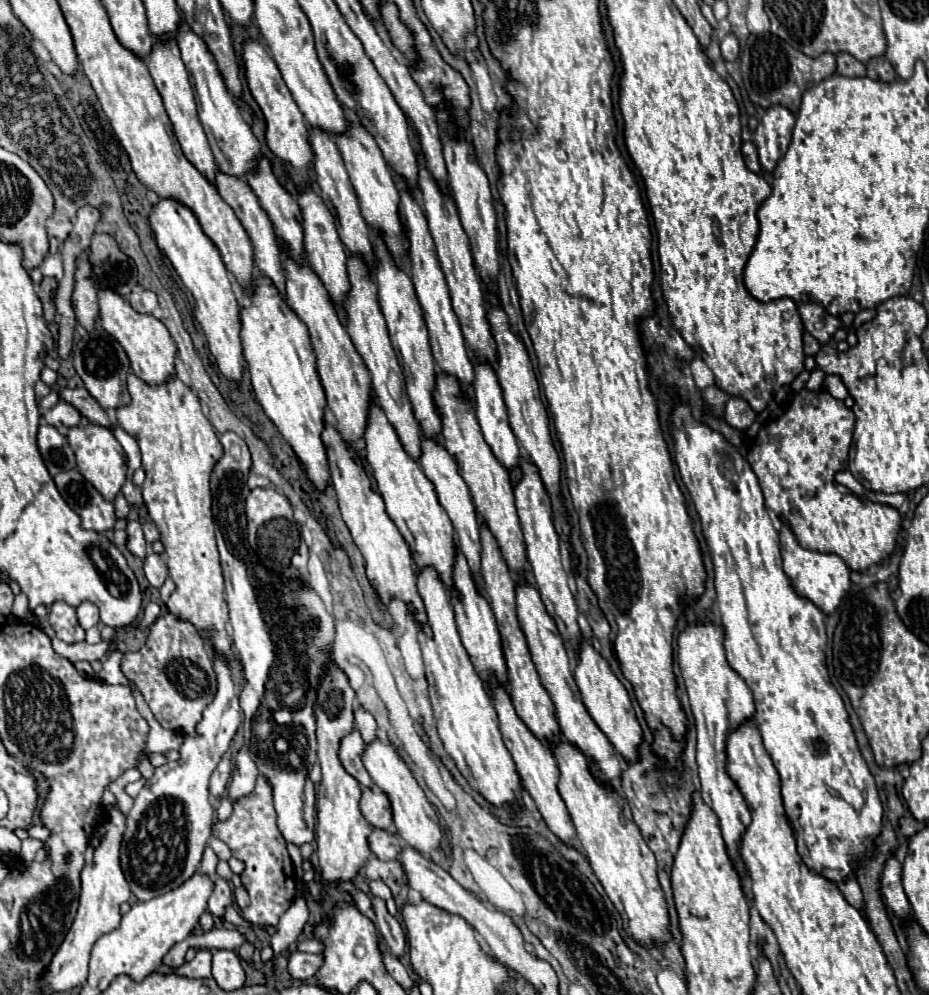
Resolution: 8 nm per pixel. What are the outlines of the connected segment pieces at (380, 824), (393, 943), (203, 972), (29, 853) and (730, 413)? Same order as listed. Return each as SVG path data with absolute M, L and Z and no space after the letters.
M366 788L362 792L360 800L360 810L364 818L374 826L386 830L392 824L392 814L390 814L390 800L388 796L378 790L378 788Z
M372 896L370 900L372 900L372 908L374 908L374 912L376 912L376 926L378 926L380 936L384 938L384 942L388 944L388 948L390 948L392 954L402 956L402 952L404 952L404 942L406 942L406 936L404 936L402 926L396 922L394 916L388 914L386 902L384 902L382 898Z
M200 950L192 962L182 964L176 974L188 976L188 978L210 978L210 968L212 968L212 954L208 950Z
M27 838L21 843L21 851L19 854L20 859L23 862L31 862L32 856L35 855L36 851L41 849L44 845L43 841L34 838Z
M734 396L728 400L724 414L726 414L726 420L728 420L734 428L738 428L738 430L748 428L748 426L754 422L754 418L756 418L756 414L754 414L754 410L750 408L750 404L748 404L746 400L734 398Z

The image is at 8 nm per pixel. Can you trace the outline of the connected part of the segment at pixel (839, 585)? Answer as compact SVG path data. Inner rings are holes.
M782 522L780 528L780 544L782 544L782 560L784 560L784 572L790 576L794 588L804 598L812 600L824 614L830 614L836 610L836 606L842 602L844 594L850 588L850 570L844 564L844 560L836 554L822 554L806 550L798 544L794 532L790 530L788 522Z

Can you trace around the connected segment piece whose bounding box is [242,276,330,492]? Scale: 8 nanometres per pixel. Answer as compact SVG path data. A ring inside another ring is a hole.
M258 276L254 280L250 306L242 308L242 344L260 406L304 464L314 488L324 492L330 484L328 456L322 442L326 394L316 372L316 356L306 324L288 308L268 278Z

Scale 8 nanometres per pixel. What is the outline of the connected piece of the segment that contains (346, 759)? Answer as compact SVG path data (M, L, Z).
M354 730L352 734L348 734L340 742L340 752L338 752L340 754L340 762L342 762L344 770L348 774L352 774L362 786L374 786L372 778L368 776L368 772L366 772L366 768L362 764L362 750L364 748L366 748L366 744L364 744L360 732Z

